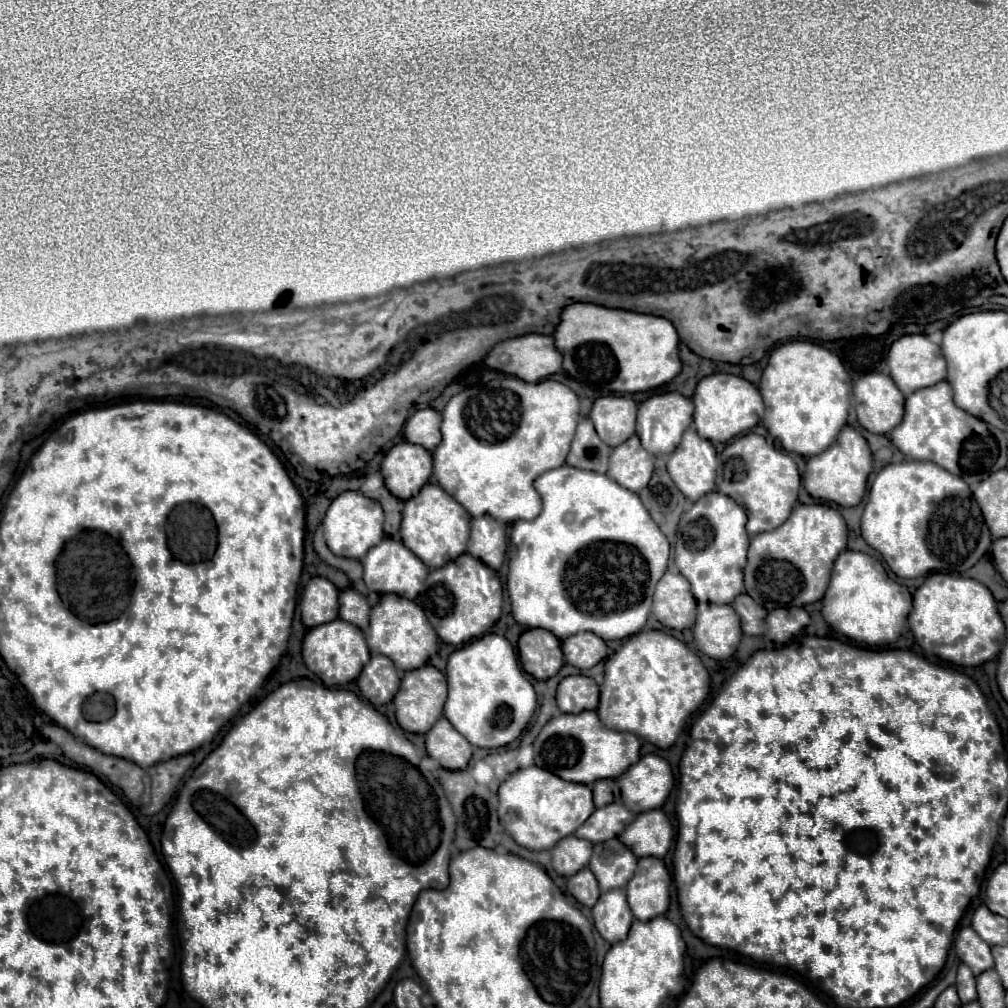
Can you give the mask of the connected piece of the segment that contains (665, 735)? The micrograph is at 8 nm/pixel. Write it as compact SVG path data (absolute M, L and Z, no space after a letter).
M648 630L621 641L620 648L607 656L598 716L604 726L618 732L632 732L658 748L670 748L690 714L703 705L710 690L710 676L700 658L674 636Z

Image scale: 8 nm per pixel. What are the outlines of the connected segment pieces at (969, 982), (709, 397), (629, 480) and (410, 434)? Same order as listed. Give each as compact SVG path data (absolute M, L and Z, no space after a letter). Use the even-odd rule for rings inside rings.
M960 964L960 968L958 968L956 990L958 990L958 996L962 1002L974 1002L976 1000L976 978L966 964Z
M712 374L702 378L694 390L692 402L696 432L710 442L728 442L730 438L754 428L764 414L764 404L758 388L734 374Z
M638 436L628 438L624 444L616 446L610 454L608 476L632 492L640 492L642 488L648 486L652 470L654 456L640 446Z
M434 408L416 410L412 418L408 418L406 422L404 436L408 442L420 444L432 452L440 442L440 422L442 422L442 416Z

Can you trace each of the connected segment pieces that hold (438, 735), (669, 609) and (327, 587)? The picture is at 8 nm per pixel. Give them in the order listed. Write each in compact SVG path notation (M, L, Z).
M440 718L426 734L426 752L446 770L462 770L472 756L472 746L446 718Z
M666 572L656 586L652 614L668 628L686 630L696 620L696 598L692 598L688 580L678 572Z
M314 576L302 592L300 614L306 628L338 618L338 588L330 580Z

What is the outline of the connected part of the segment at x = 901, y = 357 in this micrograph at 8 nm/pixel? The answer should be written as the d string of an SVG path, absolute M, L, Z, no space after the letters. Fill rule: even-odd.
M904 334L904 336L900 336L888 350L888 368L890 368L892 380L896 382L896 386L900 388L900 392L904 396L912 394L920 388L934 386L936 382L946 378L946 362L944 362L942 350L926 334Z

